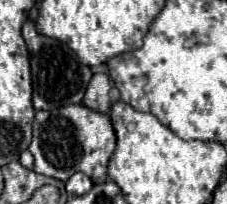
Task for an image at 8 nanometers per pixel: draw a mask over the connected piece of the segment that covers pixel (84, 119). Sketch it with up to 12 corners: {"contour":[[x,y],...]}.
{"contour":[[83,105],[37,111],[33,171],[105,181],[107,115]]}

